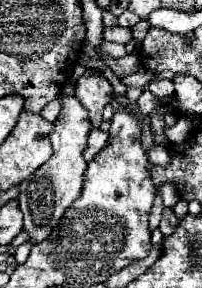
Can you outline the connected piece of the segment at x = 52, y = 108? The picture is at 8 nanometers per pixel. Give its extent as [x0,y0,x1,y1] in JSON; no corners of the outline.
[40,99,60,123]

